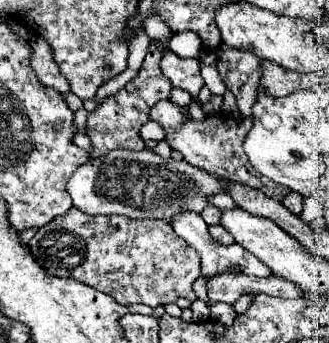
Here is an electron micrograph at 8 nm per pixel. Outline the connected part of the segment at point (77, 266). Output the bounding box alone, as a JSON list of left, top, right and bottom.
[29,207,201,307]

